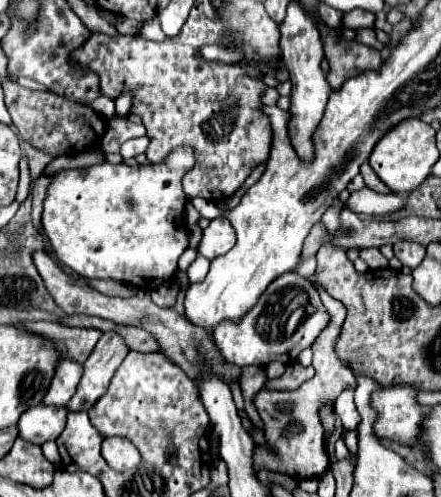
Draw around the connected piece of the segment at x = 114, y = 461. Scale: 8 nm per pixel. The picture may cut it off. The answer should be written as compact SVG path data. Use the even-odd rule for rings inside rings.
M106 437L102 441L102 457L114 471L128 471L140 463L140 451L124 437Z

